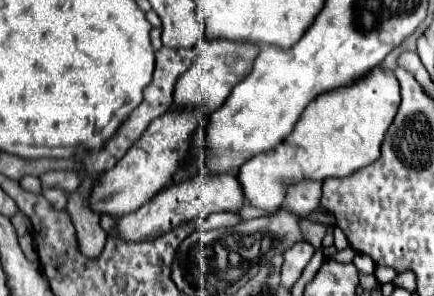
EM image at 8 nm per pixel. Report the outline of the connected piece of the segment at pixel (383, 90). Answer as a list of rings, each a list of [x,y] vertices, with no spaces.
[[[372,69],[368,77],[350,87],[328,91],[316,97],[298,119],[294,131],[274,149],[248,159],[238,181],[246,201],[272,213],[284,205],[290,185],[300,181],[322,181],[326,177],[344,177],[372,163],[380,155],[380,143],[400,103],[400,85],[390,69]]]

